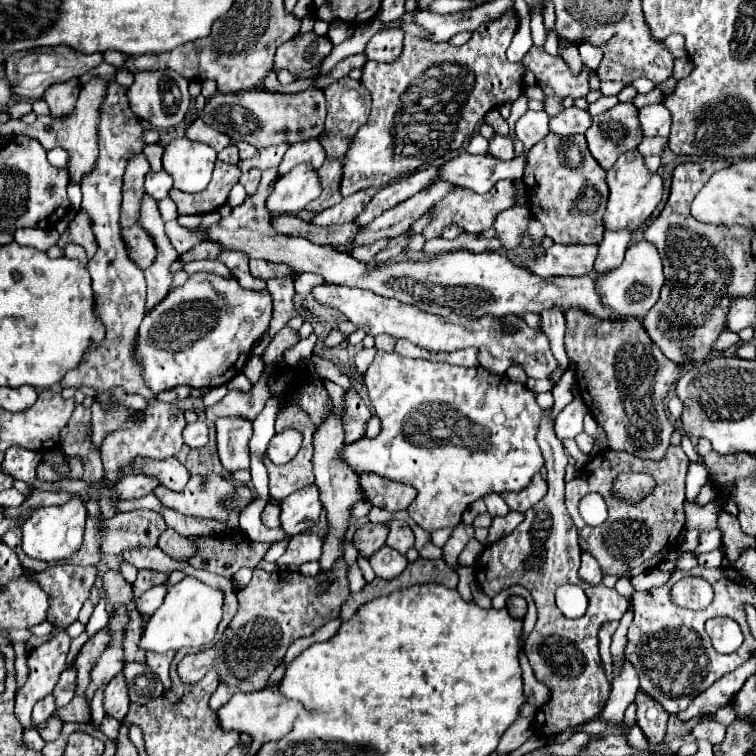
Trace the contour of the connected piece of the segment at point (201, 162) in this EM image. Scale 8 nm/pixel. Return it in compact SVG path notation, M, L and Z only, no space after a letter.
M187 137L173 139L163 153L163 169L173 177L173 187L185 193L199 193L209 185L215 161L215 149Z

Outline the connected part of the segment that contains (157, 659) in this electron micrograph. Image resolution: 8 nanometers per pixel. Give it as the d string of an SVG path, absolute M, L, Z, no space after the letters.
M149 653L149 655L147 655L147 665L159 675L159 679L163 681L165 687L169 687L169 665L171 665L171 661L173 661L173 655L175 655L175 653L165 653L165 655Z

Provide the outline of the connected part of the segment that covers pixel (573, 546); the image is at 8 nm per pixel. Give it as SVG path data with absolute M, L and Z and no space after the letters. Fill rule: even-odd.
M551 409L545 411L537 435L539 447L545 457L549 491L533 509L525 511L525 521L513 533L485 547L485 551L475 563L475 577L487 597L493 599L503 589L521 585L531 593L537 605L537 623L527 639L525 653L529 657L537 681L547 685L551 691L551 701L545 703L535 715L535 729L547 737L557 735L567 727L581 725L587 719L593 719L597 713L601 713L611 693L611 683L605 675L605 669L601 667L601 657L597 651L597 631L603 623L621 619L629 603L615 589L603 585L589 585L577 573L581 565L579 535L577 529L573 529L573 521L563 501L563 477L567 455L563 443L557 441L553 423L549 421L549 411ZM565 583L579 585L589 597L589 609L581 617L581 621L569 621L555 605L555 589Z

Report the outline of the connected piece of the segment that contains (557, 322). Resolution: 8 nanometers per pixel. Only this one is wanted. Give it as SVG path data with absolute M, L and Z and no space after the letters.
M554 307L551 310L545 310L541 313L541 331L547 333L549 337L549 343L551 343L551 349L553 349L553 355L557 357L557 361L561 363L561 369L557 373L553 373L551 381L557 383L563 375L563 371L569 367L569 359L567 359L567 353L565 353L565 347L563 347L563 335L565 335L565 312L560 311L559 308Z

